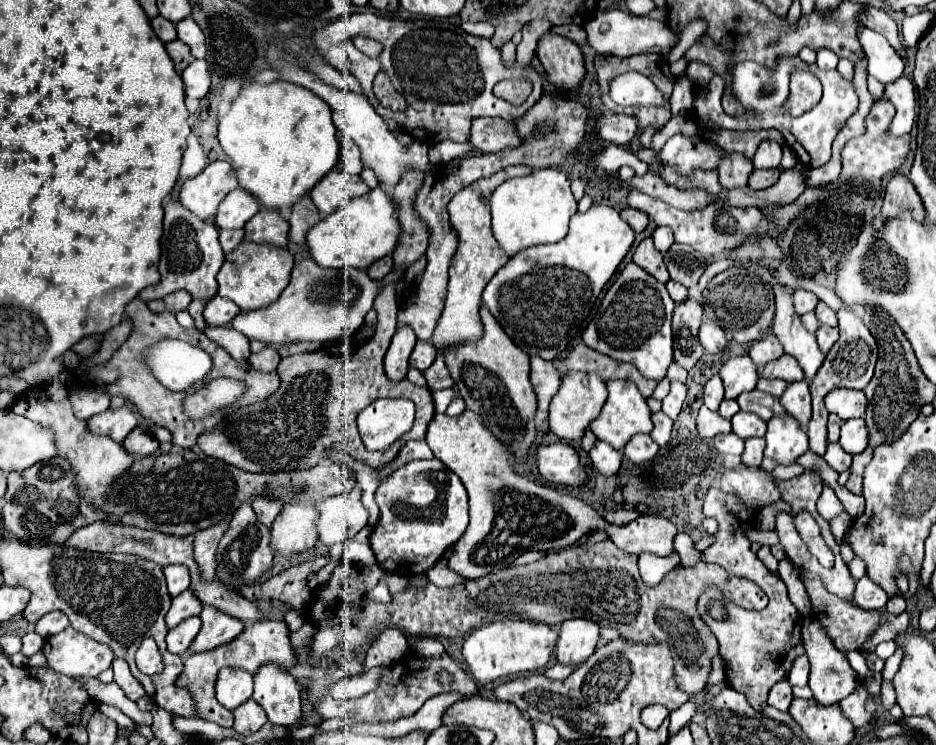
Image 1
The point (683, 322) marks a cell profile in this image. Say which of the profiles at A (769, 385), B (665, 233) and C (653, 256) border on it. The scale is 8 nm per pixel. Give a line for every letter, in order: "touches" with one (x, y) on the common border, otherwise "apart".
A: apart
B: apart
C: apart

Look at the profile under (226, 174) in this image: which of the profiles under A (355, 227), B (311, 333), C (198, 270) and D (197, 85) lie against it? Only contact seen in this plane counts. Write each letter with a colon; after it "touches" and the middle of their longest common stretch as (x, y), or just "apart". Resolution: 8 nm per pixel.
A: apart
B: apart
C: touches (194, 213)
D: apart

